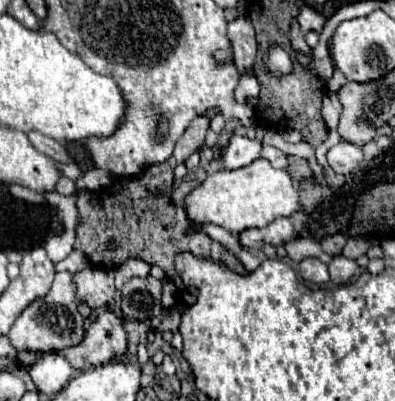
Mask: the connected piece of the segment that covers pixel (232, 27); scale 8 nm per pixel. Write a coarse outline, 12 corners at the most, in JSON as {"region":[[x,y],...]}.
{"region":[[249,18],[229,22],[235,66],[243,74],[257,54]]}

